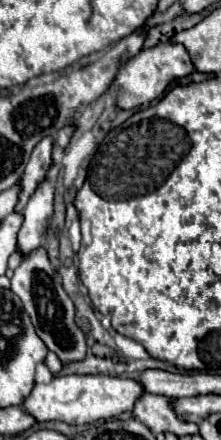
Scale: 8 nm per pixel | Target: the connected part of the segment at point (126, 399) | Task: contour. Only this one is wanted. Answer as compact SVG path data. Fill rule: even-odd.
M54 376L48 384L34 384L22 406L38 422L60 420L66 424L90 424L132 410L136 396L142 396L140 384L136 384L136 380L128 380L126 376Z

